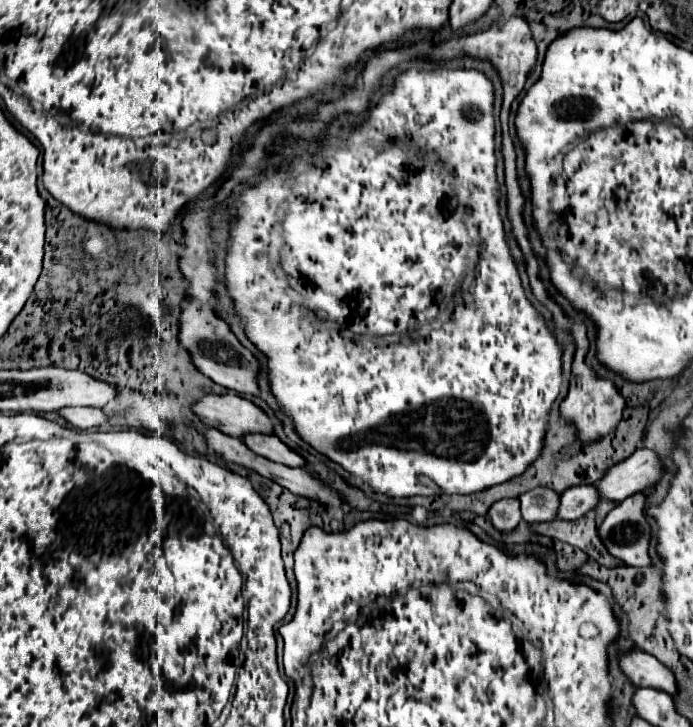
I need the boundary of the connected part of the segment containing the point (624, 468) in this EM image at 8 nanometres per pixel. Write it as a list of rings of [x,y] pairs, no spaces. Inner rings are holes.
[[[637,449],[621,465],[611,467],[611,471],[597,481],[599,495],[621,503],[625,497],[631,497],[639,491],[653,487],[665,475],[661,457],[651,449]]]

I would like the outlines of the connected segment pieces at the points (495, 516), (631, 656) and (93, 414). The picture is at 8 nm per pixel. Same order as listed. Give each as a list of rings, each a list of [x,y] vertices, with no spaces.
[[[505,497],[503,501],[497,501],[489,509],[489,517],[493,525],[499,531],[511,531],[519,525],[521,521],[521,509],[519,509],[519,499],[517,497]]]
[[[631,651],[621,657],[621,669],[637,687],[651,687],[673,695],[677,689],[675,675],[653,655],[645,651]]]
[[[57,409],[55,413],[77,429],[99,427],[105,423],[105,415],[99,409]]]

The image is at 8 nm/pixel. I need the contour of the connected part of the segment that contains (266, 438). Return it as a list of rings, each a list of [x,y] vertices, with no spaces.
[[[255,433],[255,435],[245,435],[243,441],[247,443],[247,447],[251,451],[255,451],[257,455],[263,455],[263,457],[275,461],[275,463],[283,463],[283,465],[289,465],[289,467],[303,467],[307,463],[297,451],[293,451],[289,445],[285,445],[275,435]]]

